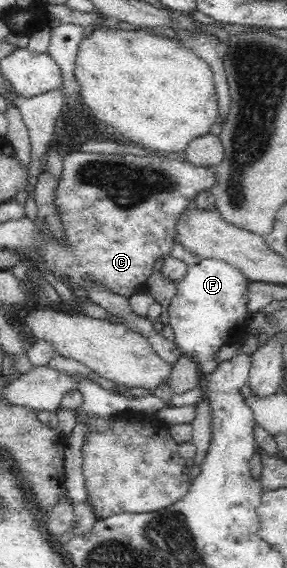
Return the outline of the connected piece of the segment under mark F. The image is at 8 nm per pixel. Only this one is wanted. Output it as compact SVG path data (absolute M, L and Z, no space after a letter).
M175 243L170 256L186 262L187 272L177 281L177 292L171 299L166 313L173 329L172 340L180 351L202 365L209 375L218 363L212 362L214 351L222 345L236 344L247 331L244 321L248 318L248 278L241 270L225 261L198 258Z

